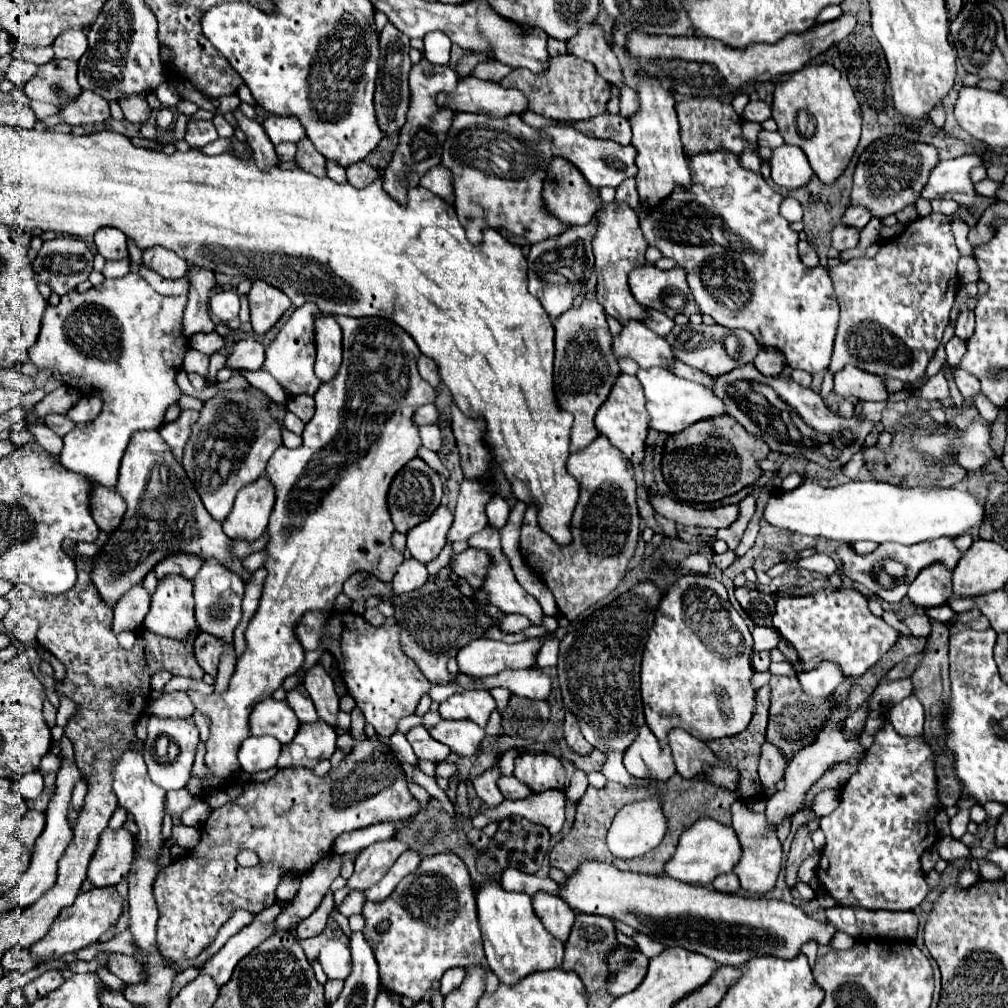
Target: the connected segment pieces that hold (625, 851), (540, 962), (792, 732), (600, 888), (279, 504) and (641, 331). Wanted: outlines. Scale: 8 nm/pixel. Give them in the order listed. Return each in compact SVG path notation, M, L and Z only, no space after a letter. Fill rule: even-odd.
M656 797L638 799L638 801L624 805L616 813L616 817L608 829L608 835L606 835L606 845L614 857L634 859L634 857L642 857L650 849L658 847L664 833L666 833L666 817L662 813L662 801L658 801Z
M488 879L480 883L480 891L476 895L478 901L478 923L482 929L482 941L484 941L484 951L486 951L486 961L494 975L500 979L504 985L516 985L520 979L534 971L544 971L544 969L554 969L562 965L564 957L564 943L558 943L538 921L534 909L532 909L532 899L524 893L510 893L500 887L498 879ZM512 955L514 963L512 969L504 969L502 957Z
M772 675L770 679L772 687L772 705L770 705L770 721L768 721L768 731L766 739L770 745L778 747L782 757L790 761L794 753L798 753L802 747L808 747L816 741L818 731L824 729L826 721L832 717L836 705L840 705L834 695L828 697L810 697L802 693L802 685L798 677L778 677Z
M600 861L578 865L578 869L560 883L558 897L576 913L602 915L626 923L634 931L660 941L664 947L684 947L702 953L720 965L734 967L746 965L754 955L794 959L804 943L816 941L818 945L830 945L836 935L832 923L820 923L786 901L716 893L714 889L688 885L666 875L620 871L614 865Z
M336 317L336 321L342 327L344 345L344 361L340 373L330 383L320 385L320 389L314 393L316 415L310 419L310 423L306 423L306 429L302 433L304 443L298 449L288 449L282 445L270 457L266 467L266 475L276 487L276 505L268 523L270 541L266 545L264 563L268 575L264 579L264 591L258 611L244 631L246 651L236 661L228 691L210 695L190 691L196 711L200 711L210 725L204 765L210 773L208 779L214 781L210 785L204 785L198 779L190 779L186 789L194 799L206 799L214 795L222 787L226 777L232 777L240 771L236 753L242 741L250 735L248 715L252 707L258 701L268 699L276 689L282 687L286 677L302 669L304 649L294 633L302 615L308 611L330 611L350 575L366 571L386 583L392 581L396 569L404 563L404 555L392 545L394 525L388 511L388 489L394 475L410 459L414 459L418 449L422 447L418 425L412 419L418 407L434 403L436 391L420 377L416 369L420 349L400 325L382 317Z
M630 321L622 327L620 337L614 339L614 355L634 359L640 369L670 369L670 365L674 363L674 353L666 339L650 331L640 321Z

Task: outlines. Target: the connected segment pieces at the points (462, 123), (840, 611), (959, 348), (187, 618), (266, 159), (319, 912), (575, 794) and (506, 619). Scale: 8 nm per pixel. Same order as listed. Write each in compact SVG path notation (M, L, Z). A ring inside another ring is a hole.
M474 113L454 115L444 145L442 165L454 175L456 215L472 245L482 243L484 229L504 229L514 237L528 239L530 245L556 239L566 231L546 209L542 199L546 169L552 157L552 139L544 131L526 125L520 115L502 119Z
M822 591L808 597L780 597L774 607L772 627L794 645L804 671L828 659L842 667L844 675L860 677L898 641L900 631L868 611L868 601L858 591Z
M952 337L952 339L946 343L946 353L948 353L946 363L948 363L950 367L956 367L956 365L962 361L964 353L966 353L966 341L962 341L962 339L958 339L958 337Z
M182 575L162 577L142 627L162 637L188 639L192 629L198 627L194 621L192 581Z
M234 109L234 115L238 119L238 125L240 129L246 133L246 143L252 147L254 151L254 161L258 165L258 169L266 171L270 167L276 167L278 165L278 157L274 153L274 145L268 141L262 125L258 121L250 121L248 117L242 115L240 109Z
M328 891L326 897L322 899L320 907L306 921L302 921L298 925L298 939L302 941L302 939L320 935L324 931L324 927L326 927L326 919L328 919L330 911L332 911L332 891Z
M577 769L572 776L569 787L564 791L564 793L566 793L566 799L572 801L572 803L578 803L585 794L588 785L586 773ZM578 773L580 773L580 775L578 775ZM572 789L574 789L574 791L572 791Z
M504 615L500 619L498 627L500 627L502 633L518 633L518 631L522 631L522 629L528 627L528 621L522 615Z

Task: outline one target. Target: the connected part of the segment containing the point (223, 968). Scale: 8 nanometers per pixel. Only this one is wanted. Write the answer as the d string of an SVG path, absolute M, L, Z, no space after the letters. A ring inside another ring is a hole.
M278 903L256 913L254 921L250 925L242 927L234 937L230 937L226 941L226 945L204 965L202 973L214 977L216 985L222 987L230 979L236 963L242 957L246 957L254 947L258 947L262 941L266 941L270 935L276 933L274 931L274 919L278 917L278 913L280 913Z

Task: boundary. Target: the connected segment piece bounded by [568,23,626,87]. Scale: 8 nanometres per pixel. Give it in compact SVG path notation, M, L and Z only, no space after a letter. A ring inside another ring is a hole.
M592 23L592 25L584 25L580 29L580 33L576 37L572 37L568 41L568 53L594 63L596 71L614 87L624 85L624 75L620 69L620 63L614 55L614 51L610 49L610 45L604 41L602 35L602 27Z

